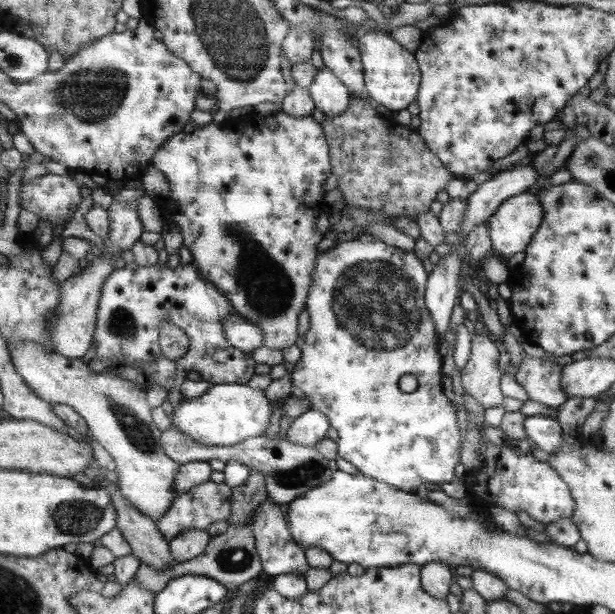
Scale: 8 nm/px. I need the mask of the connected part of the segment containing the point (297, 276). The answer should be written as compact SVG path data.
M282 110L269 114L263 119L256 115L250 116L249 120L239 121L239 127L225 126L221 129L213 122L205 124L193 130L190 134L181 132L169 138L160 153L152 159L152 167L159 169L167 178L171 186L171 195L167 200L171 201L171 215L169 221L175 223L183 236L182 245L191 250L192 263L197 267L206 280L214 284L229 300L232 300L232 307L235 314L248 319L253 325L257 325L264 332L264 345L272 350L285 350L293 347L298 338L299 314L305 308L308 301L309 290L312 289L317 258L322 254L321 243L325 243L325 235L317 233L315 218L326 213L331 214L329 203L329 179L333 179L333 167L329 157L329 145L323 131L322 124L319 124L313 116L295 118L285 114Z

